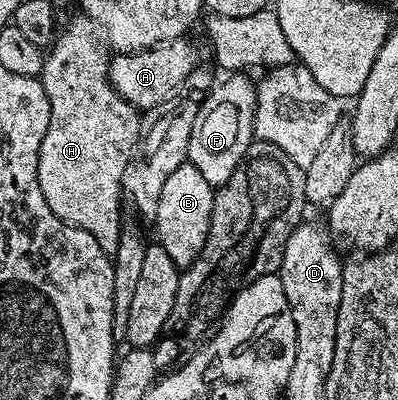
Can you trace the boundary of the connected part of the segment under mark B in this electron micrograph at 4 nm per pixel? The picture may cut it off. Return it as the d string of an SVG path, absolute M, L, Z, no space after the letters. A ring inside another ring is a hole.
M185 162L167 177L163 184L163 193L159 196L159 213L155 220L157 226L156 242L171 256L171 261L179 269L189 267L199 257L203 245L207 241L207 233L211 225L211 209L215 188L203 178L203 173L195 169L191 162Z

